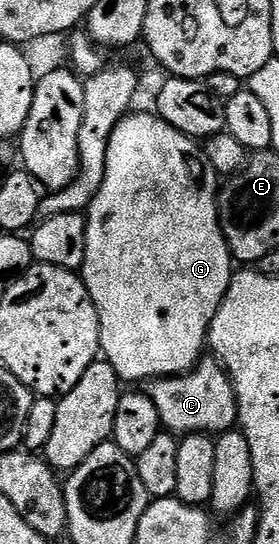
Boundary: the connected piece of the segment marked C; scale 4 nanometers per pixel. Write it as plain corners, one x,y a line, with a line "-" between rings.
201,360
187,374
174,378
153,378
147,383
146,393
154,408
158,408
161,427
167,433
219,436
237,425
236,393
228,379
228,371
215,360

